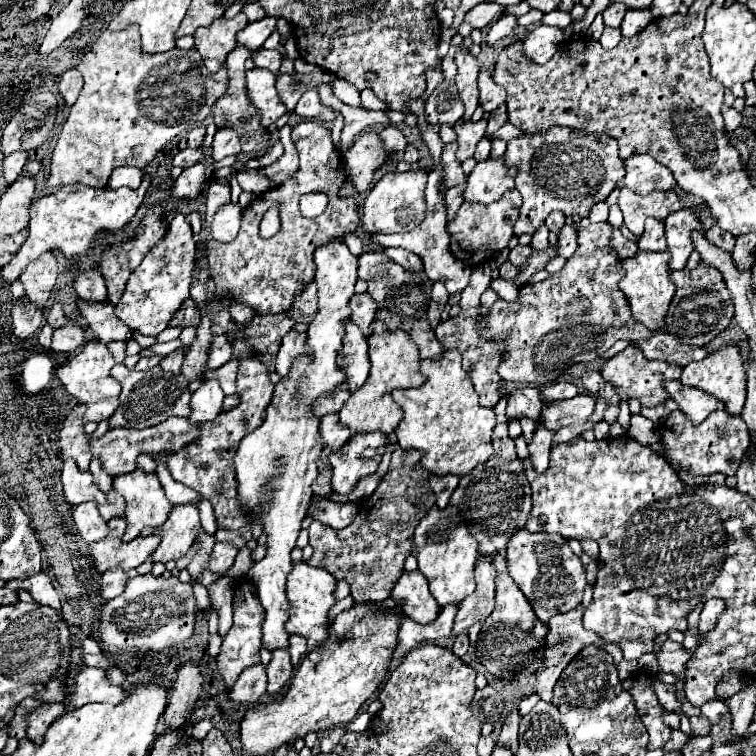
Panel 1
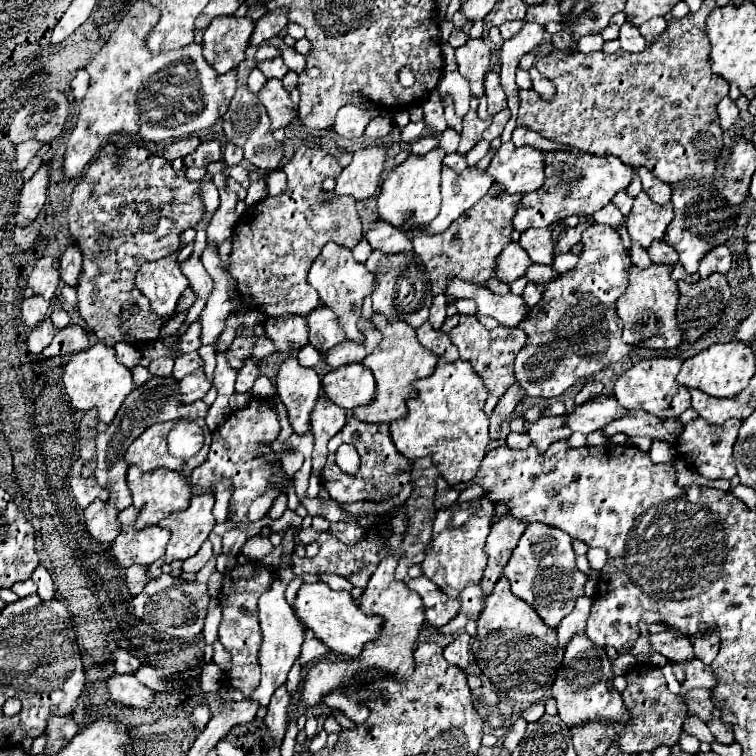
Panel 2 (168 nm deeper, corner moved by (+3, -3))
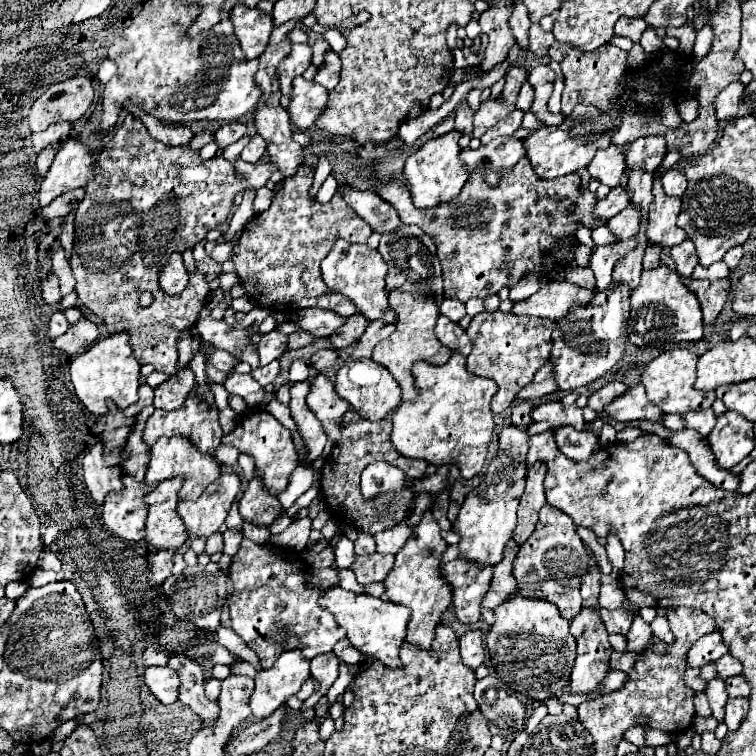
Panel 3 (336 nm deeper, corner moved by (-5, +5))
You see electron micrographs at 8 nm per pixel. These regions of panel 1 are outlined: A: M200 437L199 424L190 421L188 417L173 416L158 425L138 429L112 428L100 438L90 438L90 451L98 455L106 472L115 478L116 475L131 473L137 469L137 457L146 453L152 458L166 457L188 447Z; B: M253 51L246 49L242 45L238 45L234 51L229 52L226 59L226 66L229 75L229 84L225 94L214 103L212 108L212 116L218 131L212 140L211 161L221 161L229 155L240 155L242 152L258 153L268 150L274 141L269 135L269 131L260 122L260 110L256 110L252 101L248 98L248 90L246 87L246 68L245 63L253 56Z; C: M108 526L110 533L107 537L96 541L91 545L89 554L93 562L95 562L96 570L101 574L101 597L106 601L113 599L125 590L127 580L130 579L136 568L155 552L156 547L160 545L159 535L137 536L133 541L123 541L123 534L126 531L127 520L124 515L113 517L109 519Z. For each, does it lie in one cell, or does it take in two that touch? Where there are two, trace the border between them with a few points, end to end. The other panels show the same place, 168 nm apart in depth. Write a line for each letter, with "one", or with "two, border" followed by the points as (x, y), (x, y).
A: one
B: two, border (218, 128), (229, 127), (234, 129), (239, 135), (239, 144), (242, 151)
C: two, border (131, 573), (119, 567), (114, 567), (107, 569), (102, 574)

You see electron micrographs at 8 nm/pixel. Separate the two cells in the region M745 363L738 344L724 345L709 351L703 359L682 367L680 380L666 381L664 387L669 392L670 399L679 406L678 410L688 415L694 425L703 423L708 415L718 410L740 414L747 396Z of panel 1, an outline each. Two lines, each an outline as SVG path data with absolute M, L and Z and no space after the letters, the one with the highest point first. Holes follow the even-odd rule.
M738 344L724 345L719 349L709 351L703 359L682 367L680 381L683 385L695 387L719 399L719 402L723 402L728 413L740 414L745 406L747 396L745 363Z
M680 380L666 381L664 387L669 392L670 399L679 406L678 410L688 415L694 425L703 423L712 412L725 410L719 399L695 387L683 385Z

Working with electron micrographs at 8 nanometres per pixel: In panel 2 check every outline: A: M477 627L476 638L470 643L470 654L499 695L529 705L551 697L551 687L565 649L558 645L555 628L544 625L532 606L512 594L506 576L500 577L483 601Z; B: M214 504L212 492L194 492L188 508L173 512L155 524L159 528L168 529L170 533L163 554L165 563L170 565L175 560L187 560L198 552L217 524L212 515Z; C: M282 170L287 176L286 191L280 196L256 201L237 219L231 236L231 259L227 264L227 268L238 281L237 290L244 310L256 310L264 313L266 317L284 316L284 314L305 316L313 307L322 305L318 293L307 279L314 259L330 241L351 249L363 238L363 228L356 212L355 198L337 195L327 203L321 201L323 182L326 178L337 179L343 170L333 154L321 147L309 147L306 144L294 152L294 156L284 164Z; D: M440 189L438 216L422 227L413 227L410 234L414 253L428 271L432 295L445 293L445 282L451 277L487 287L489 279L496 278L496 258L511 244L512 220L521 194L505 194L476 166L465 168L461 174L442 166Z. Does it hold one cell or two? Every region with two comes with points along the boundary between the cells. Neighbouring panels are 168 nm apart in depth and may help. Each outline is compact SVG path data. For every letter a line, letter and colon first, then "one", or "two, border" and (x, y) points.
A: one
B: one
C: one
D: two, border (492, 184), (481, 198), (466, 209), (442, 232), (436, 234), (419, 232), (419, 227)

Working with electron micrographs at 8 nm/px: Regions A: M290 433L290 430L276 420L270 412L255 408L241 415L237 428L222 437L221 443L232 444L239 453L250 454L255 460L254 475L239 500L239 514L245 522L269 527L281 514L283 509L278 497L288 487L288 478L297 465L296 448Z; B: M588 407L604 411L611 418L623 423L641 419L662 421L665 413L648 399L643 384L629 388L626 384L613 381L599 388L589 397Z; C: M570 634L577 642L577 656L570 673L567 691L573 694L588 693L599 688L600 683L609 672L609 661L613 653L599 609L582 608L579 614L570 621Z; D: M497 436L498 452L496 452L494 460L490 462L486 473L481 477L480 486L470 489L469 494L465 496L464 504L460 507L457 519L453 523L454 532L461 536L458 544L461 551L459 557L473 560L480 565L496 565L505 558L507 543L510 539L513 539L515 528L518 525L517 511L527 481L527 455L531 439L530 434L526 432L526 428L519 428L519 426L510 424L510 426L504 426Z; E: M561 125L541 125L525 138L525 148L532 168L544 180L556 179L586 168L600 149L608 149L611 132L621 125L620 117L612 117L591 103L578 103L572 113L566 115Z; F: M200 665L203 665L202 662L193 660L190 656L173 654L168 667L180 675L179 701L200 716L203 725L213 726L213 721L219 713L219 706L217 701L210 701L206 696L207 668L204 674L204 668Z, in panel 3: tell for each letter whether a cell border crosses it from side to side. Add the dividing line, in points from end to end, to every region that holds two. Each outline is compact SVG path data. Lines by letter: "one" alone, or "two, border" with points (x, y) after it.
A: two, border (255, 469), (258, 470), (262, 477), (264, 486), (277, 497)
B: two, border (629, 389), (613, 400), (604, 410)
C: one
D: one
E: one
F: one

